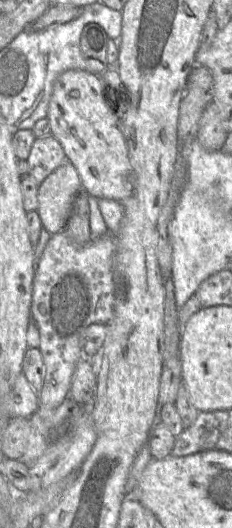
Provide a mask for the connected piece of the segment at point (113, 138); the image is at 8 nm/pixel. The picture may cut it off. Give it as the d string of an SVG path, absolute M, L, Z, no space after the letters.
M67 70L55 81L47 117L51 133L61 144L66 158L77 170L82 188L97 199L123 202L134 190L134 172L121 119L108 106L99 75L87 70Z

